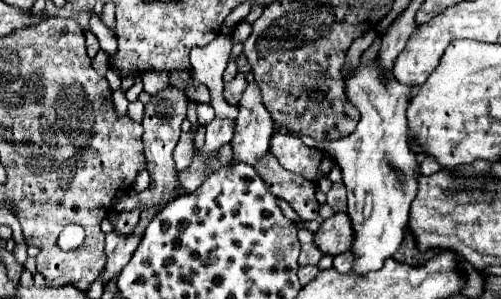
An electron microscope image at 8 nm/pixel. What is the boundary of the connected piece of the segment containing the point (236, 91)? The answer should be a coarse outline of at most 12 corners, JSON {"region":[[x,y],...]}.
{"region":[[238,75],[224,85],[224,97],[230,105],[238,105],[246,77]]}

